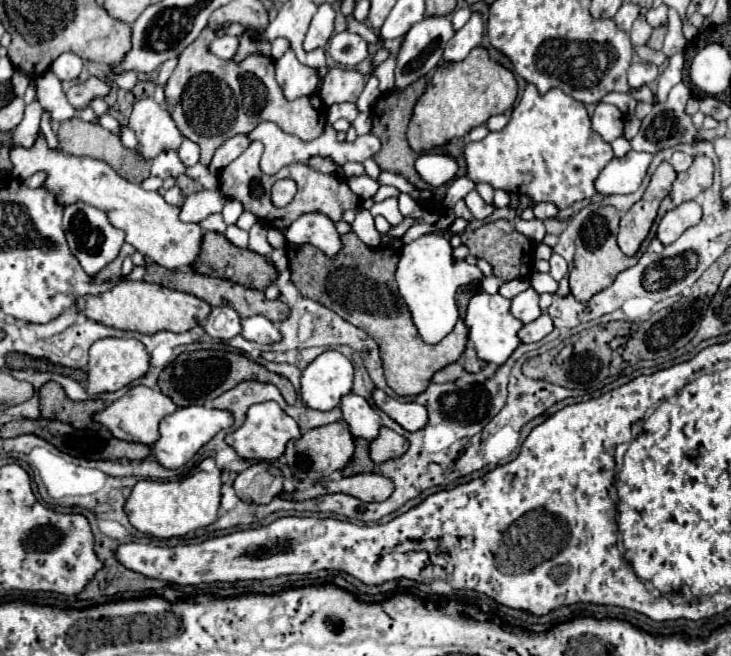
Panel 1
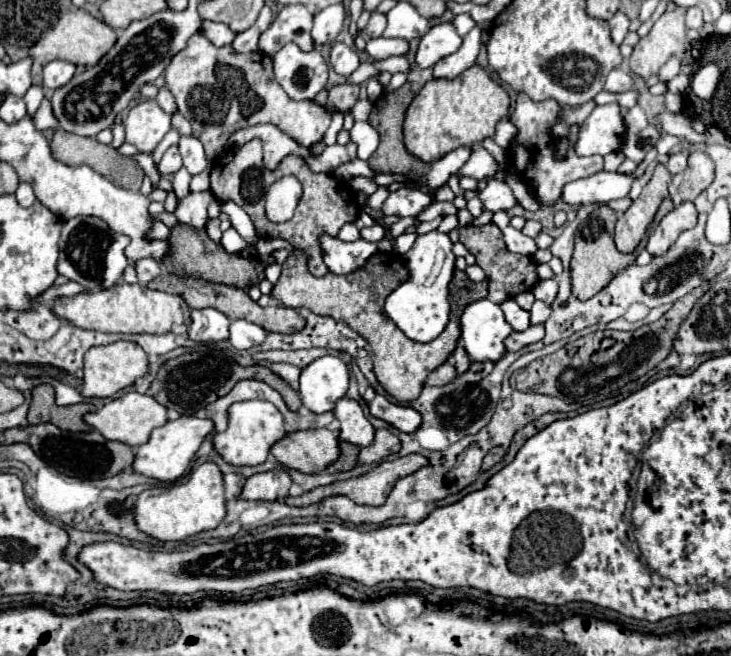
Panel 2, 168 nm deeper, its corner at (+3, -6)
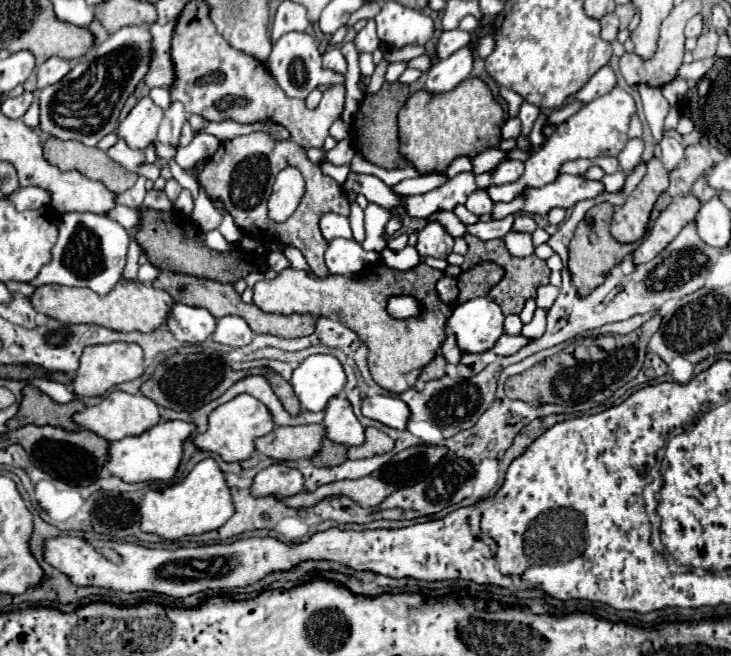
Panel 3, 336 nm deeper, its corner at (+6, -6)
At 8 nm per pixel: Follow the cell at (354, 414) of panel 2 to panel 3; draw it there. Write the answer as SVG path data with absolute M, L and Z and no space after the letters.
M344 396L332 398L324 412L326 412L324 416L326 438L344 446L364 444L364 426L358 422L352 404Z

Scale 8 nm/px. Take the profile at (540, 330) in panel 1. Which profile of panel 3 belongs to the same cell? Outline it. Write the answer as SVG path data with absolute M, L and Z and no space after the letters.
M502 334L500 336L500 340L496 342L496 346L492 348L492 352L494 354L498 354L498 356L510 356L510 354L516 354L522 346L526 346L530 340L526 338L526 336L522 336L522 334L518 334L518 336L510 336L510 334Z

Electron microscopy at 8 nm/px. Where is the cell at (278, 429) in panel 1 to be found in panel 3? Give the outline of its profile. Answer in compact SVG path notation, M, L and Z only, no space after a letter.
M240 394L234 400L218 406L210 414L208 430L204 434L198 434L194 438L194 444L200 450L208 450L208 452L218 454L224 462L242 462L254 454L254 450L256 450L254 440L270 434L272 430L274 430L274 422L272 422L268 408L260 400L252 398L250 394Z

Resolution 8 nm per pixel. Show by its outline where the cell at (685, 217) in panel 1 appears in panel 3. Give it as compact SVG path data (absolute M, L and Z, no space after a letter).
M694 194L674 198L672 204L658 216L650 234L644 238L644 242L634 250L634 254L632 254L634 264L638 266L638 264L650 262L654 256L658 256L688 222L694 222L698 210L700 210L700 202Z

